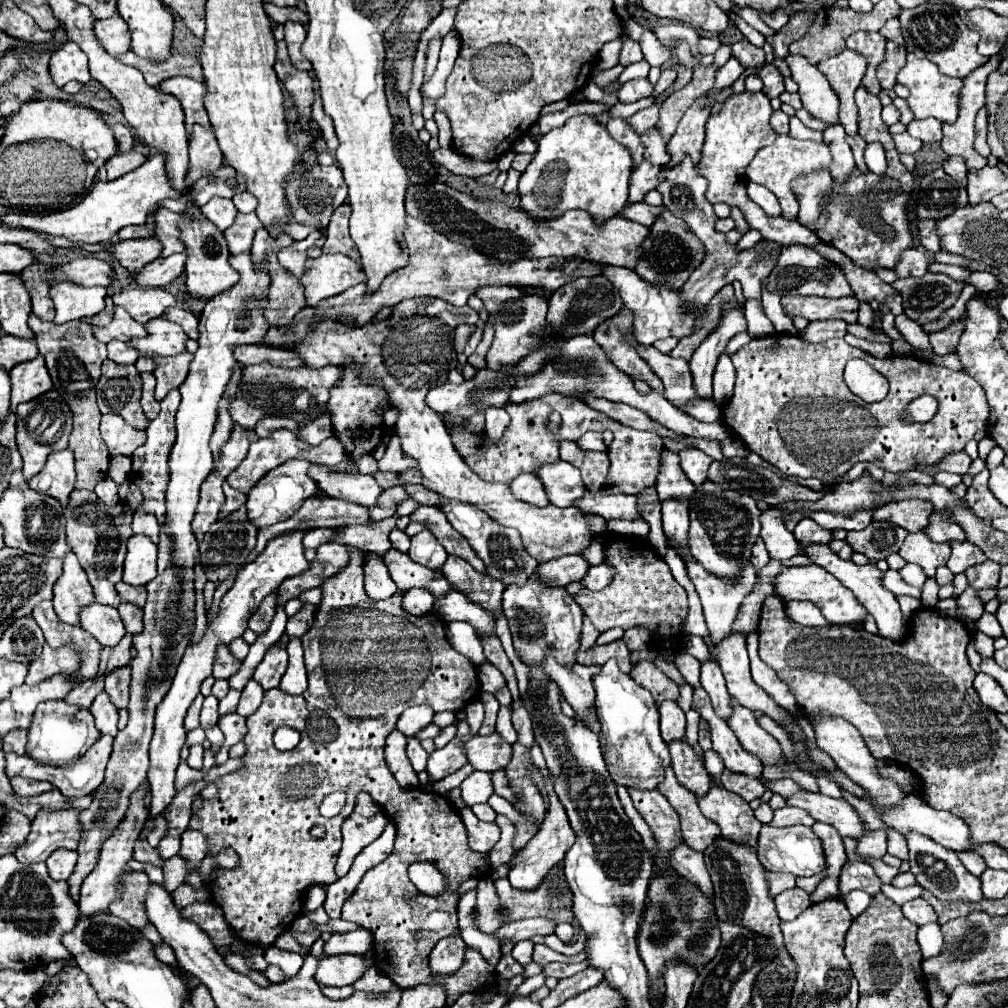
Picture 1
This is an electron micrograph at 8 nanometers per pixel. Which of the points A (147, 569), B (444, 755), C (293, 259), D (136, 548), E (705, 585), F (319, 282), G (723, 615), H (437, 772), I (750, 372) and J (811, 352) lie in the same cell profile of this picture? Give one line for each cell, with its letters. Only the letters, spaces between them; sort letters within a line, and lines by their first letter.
A D
B H
C
E G
F
I J

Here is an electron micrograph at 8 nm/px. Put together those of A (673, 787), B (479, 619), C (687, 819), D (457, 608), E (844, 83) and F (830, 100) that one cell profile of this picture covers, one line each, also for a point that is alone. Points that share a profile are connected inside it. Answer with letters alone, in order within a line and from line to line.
A C
B D
E
F

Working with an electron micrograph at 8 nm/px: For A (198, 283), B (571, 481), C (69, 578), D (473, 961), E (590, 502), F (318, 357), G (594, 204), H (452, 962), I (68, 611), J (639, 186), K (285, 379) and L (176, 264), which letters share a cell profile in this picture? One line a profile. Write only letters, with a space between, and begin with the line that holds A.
A
B
C I
D
E
F
G
H
J
K
L

